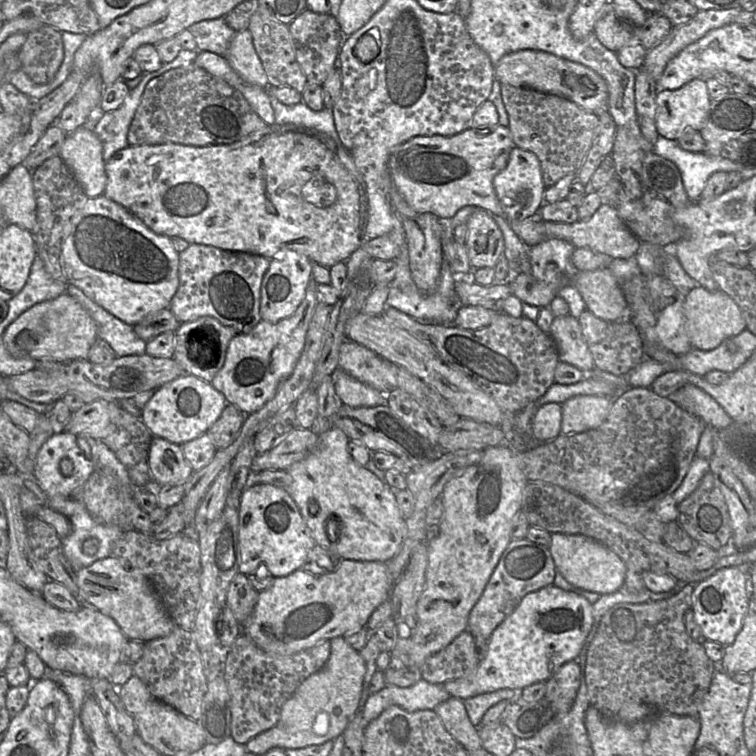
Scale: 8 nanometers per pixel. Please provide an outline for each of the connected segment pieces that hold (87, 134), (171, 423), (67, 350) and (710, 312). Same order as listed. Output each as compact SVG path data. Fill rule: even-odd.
M82 126L67 134L60 157L89 198L103 195L107 182L103 144L94 131Z
M183 374L155 390L141 411L141 419L154 437L182 445L207 433L227 405L224 395L194 375Z
M67 293L55 299L37 303L19 315L5 329L3 343L11 356L15 358L30 358L33 360L49 360L70 362L77 359L87 359L88 352L98 339L96 324L79 302Z
M698 285L683 296L686 330L693 348L712 350L723 341L746 329L746 322L739 306L721 290L710 291Z

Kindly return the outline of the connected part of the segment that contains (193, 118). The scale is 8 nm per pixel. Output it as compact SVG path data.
M193 63L152 79L130 124L130 146L179 143L191 146L232 144L263 130L267 124L240 91Z

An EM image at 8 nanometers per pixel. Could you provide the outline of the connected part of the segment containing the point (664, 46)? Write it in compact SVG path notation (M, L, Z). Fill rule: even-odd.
M740 6L727 10L698 11L688 22L673 26L669 35L647 51L641 68L658 81L668 62L687 46L708 32L730 24L753 24L753 12L746 11Z

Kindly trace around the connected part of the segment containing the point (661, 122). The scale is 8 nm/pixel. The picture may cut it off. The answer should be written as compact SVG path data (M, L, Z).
M696 78L676 90L659 89L656 129L659 136L677 140L685 131L700 131L710 108L706 79Z

